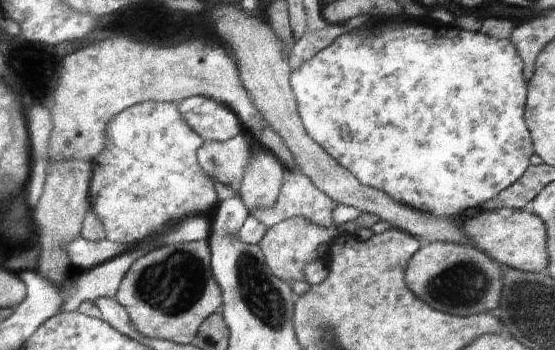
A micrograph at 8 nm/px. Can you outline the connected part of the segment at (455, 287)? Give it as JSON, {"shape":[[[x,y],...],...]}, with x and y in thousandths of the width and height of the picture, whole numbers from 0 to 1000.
{"shape":[[[762,694],[728,769],[730,803],[769,860],[798,894],[816,903],[845,903],[883,894],[899,874],[906,823],[905,757],[899,757],[850,697]]]}

